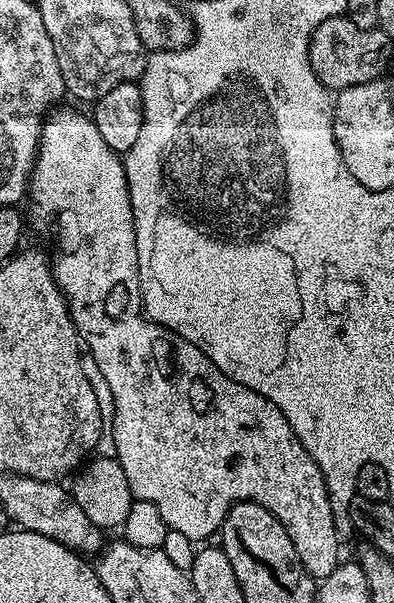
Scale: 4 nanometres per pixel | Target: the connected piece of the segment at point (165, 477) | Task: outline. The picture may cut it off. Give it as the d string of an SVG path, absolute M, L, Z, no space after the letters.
M54 107L41 125L41 140L37 143L37 160L33 164L33 172L29 175L28 204L30 203L29 208L39 223L53 224L53 236L57 239L58 250L61 251L51 260L53 277L57 280L59 290L69 302L69 313L73 319L73 325L77 327L78 337L83 341L88 355L89 352L93 355L93 364L97 367L98 374L105 379L106 386L109 387L109 396L113 399L113 448L117 451L113 452L127 476L130 494L134 501L141 502L142 500L142 505L155 506L162 515L168 530L179 531L184 537L200 542L220 529L231 505L239 500L250 500L263 506L285 527L287 538L291 538L295 546L295 554L299 554L299 562L303 562L308 572L314 574L334 572L338 563L335 559L333 560L333 531L336 528L338 531L339 522L337 526L337 520L333 517L335 515L333 502L327 494L327 486L323 482L323 474L319 466L315 466L311 454L303 450L303 442L299 442L295 430L289 425L285 415L271 402L267 402L263 394L255 394L255 390L227 378L227 374L223 374L223 370L219 370L215 362L211 362L211 358L207 358L207 354L199 350L197 343L184 340L182 336L177 336L168 328L163 328L146 317L141 302L141 283L137 273L137 243L133 229L133 211L129 201L122 157L113 152L111 146L107 146L107 142L103 142L103 137L100 136L93 119L86 113L84 116L81 112L72 112L71 109L65 107Z

